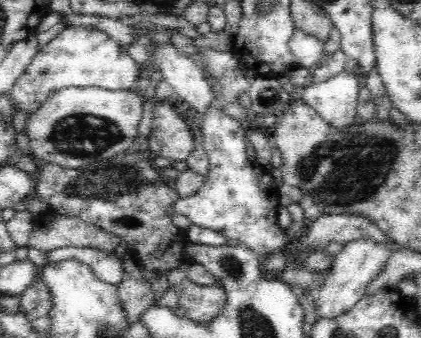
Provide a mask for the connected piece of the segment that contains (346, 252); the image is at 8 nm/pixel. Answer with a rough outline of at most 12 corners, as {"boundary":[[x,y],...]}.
{"boundary":[[347,243],[325,273],[317,319],[352,309],[394,247]]}

